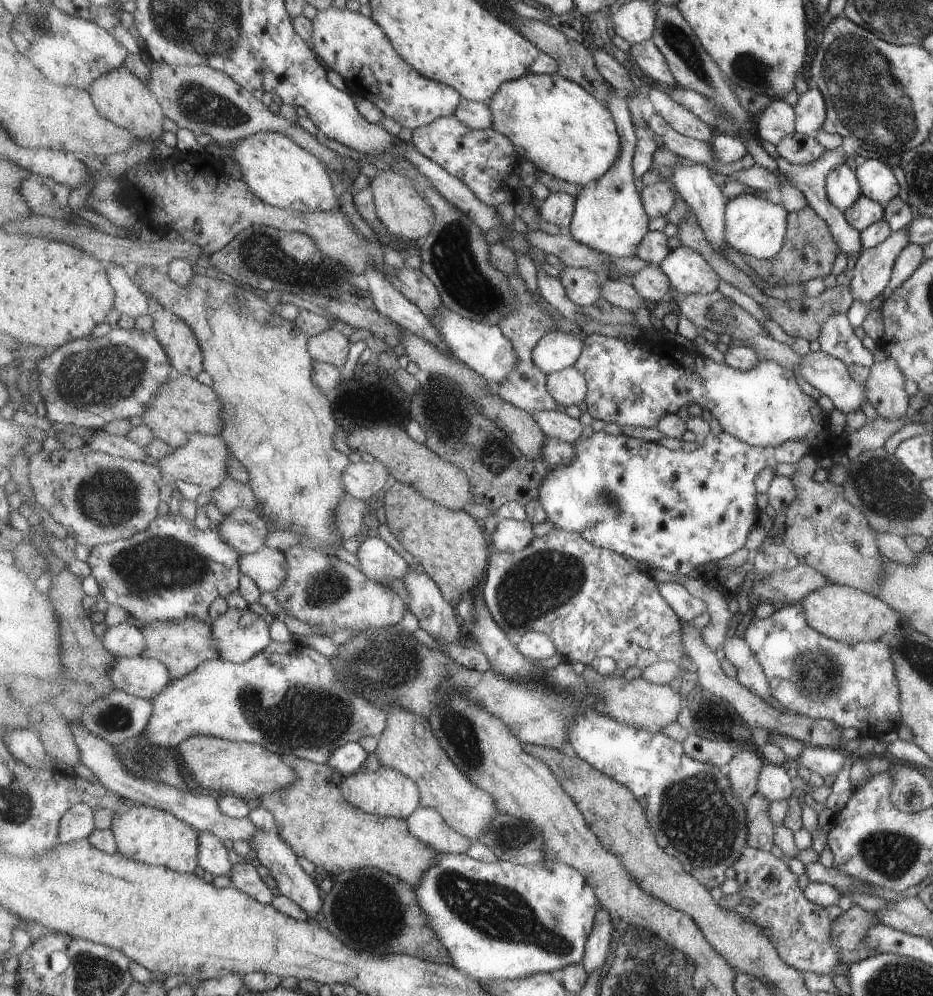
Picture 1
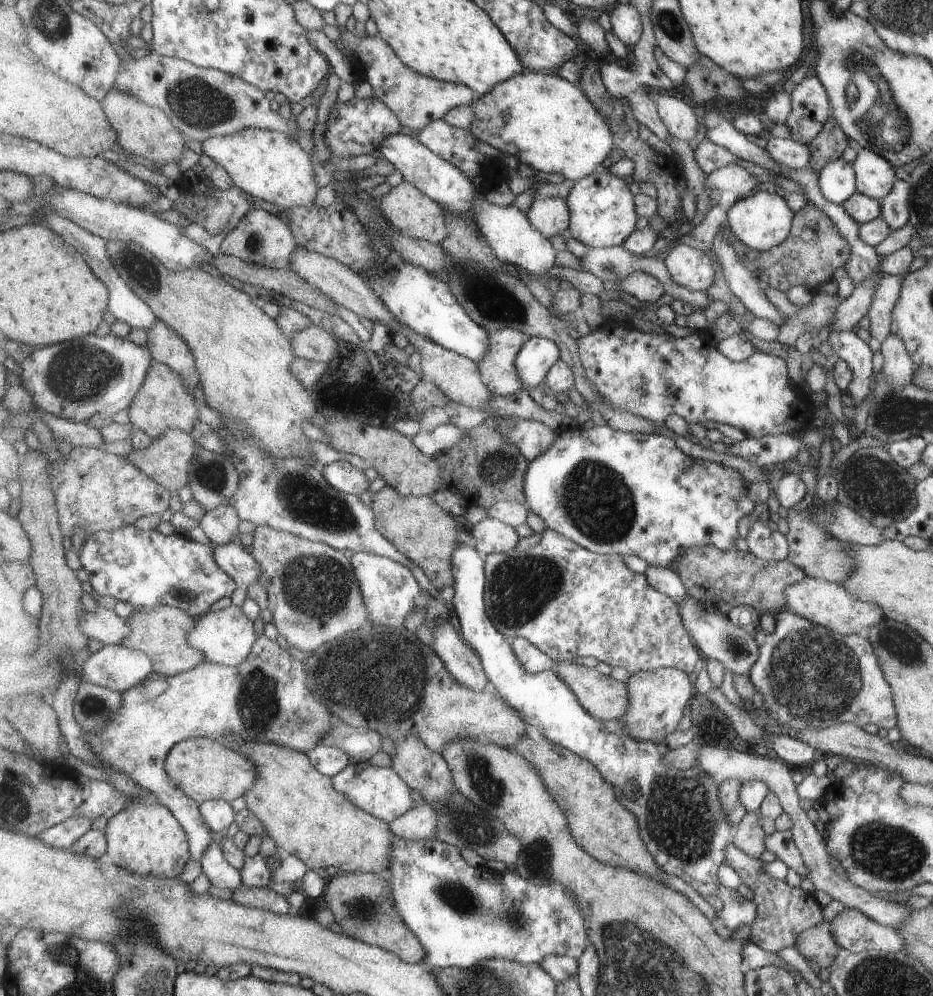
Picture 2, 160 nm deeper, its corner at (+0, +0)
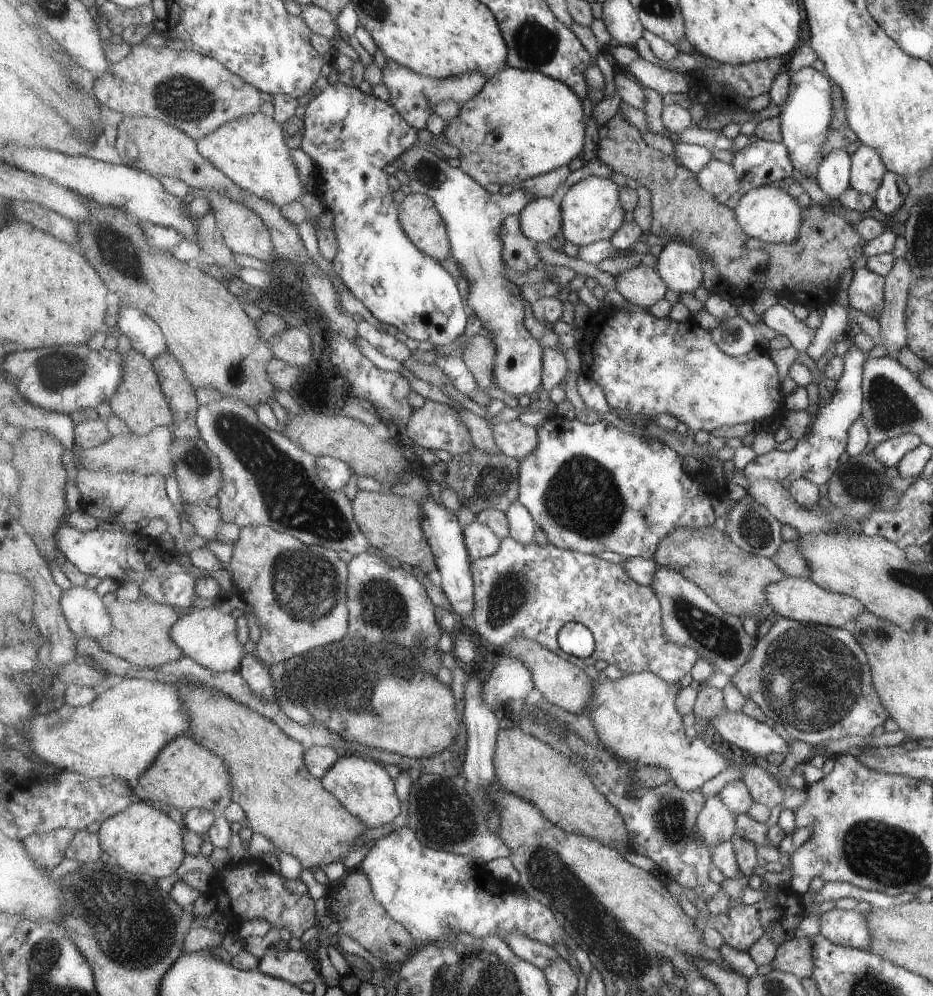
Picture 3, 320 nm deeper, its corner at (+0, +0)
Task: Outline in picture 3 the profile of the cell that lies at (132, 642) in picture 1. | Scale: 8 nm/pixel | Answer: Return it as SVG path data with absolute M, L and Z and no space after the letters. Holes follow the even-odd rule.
M71 586L63 591L60 603L78 638L98 640L113 630L113 619L97 590Z

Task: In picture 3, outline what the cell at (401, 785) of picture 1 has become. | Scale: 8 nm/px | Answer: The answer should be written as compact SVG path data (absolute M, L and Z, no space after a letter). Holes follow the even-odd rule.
M342 756L321 778L324 787L332 792L353 813L360 818L368 828L391 825L401 814L404 802L397 796L395 779L389 776L384 765L373 759L357 758L357 756Z

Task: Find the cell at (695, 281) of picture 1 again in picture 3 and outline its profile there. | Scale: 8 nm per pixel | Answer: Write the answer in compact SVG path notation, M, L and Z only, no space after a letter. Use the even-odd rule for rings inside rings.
M671 241L663 247L655 268L667 286L678 293L693 293L705 278L700 252L679 241Z

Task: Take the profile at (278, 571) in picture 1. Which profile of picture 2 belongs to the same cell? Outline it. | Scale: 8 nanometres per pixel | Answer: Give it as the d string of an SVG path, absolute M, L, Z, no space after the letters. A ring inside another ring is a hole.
M238 540L215 546L215 556L220 567L236 580L239 586L237 604L241 604L243 596L247 598L247 588L251 586L251 583L258 582L261 572L260 564L250 552L243 550Z

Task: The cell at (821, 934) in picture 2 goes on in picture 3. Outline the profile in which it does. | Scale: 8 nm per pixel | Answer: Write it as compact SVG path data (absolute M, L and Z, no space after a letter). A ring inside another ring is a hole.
M810 936L789 938L779 947L772 962L773 970L793 973L798 979L809 978L813 970Z

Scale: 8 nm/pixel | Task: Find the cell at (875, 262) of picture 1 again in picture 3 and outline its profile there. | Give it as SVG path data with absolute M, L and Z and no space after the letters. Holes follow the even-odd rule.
M836 303L827 305L821 317L821 323L816 328L815 336L803 352L813 360L817 360L825 348L836 339L844 338L848 334L847 308Z

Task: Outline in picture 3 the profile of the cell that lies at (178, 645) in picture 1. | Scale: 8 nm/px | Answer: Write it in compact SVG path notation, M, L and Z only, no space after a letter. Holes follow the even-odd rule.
M141 594L134 601L121 601L115 598L107 608L114 625L109 634L97 640L103 650L142 667L161 666L185 656L171 636L173 624L183 613L181 610L158 603L145 594Z

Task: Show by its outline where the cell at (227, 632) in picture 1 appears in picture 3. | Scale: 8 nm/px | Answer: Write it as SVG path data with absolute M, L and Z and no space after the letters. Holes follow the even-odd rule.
M212 607L191 609L181 614L172 626L172 639L181 647L184 654L201 666L223 671L239 671L244 659L243 643L237 636L237 621L231 614L223 614Z

